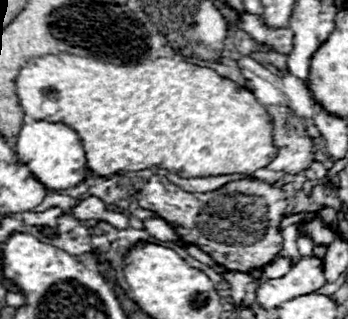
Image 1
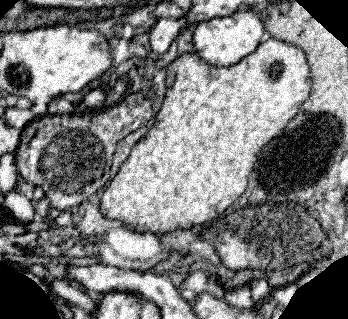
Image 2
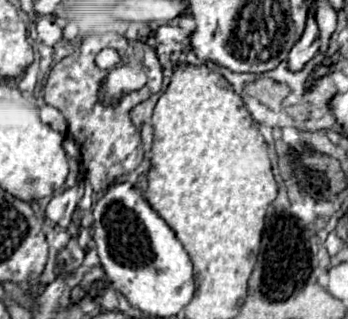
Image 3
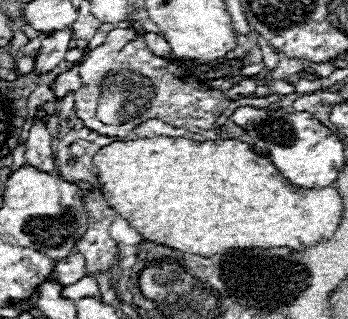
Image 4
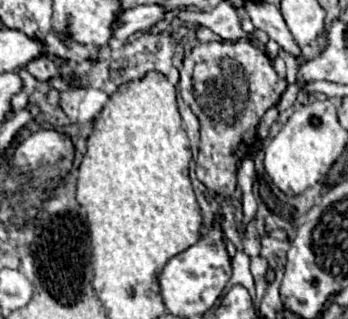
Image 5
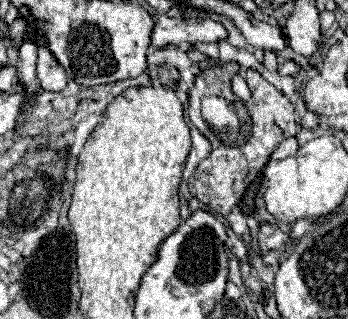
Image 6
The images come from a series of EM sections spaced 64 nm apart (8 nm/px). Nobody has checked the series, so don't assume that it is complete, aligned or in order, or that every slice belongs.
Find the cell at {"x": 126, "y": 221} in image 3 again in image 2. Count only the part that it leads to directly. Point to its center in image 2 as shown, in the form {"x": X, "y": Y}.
{"x": 221, "y": 42}

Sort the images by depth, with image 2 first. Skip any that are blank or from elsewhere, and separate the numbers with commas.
2, 1, 5, 4, 6, 3

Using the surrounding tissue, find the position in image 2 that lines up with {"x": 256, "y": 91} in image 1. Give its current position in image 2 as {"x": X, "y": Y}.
{"x": 166, "y": 240}

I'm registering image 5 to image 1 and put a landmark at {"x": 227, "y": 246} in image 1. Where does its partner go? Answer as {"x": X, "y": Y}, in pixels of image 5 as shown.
{"x": 250, "y": 94}

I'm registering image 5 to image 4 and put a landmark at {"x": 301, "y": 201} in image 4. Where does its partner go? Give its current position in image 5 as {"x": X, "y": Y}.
{"x": 140, "y": 282}

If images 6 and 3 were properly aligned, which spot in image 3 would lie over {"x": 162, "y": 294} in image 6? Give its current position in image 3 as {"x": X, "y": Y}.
{"x": 164, "y": 276}

